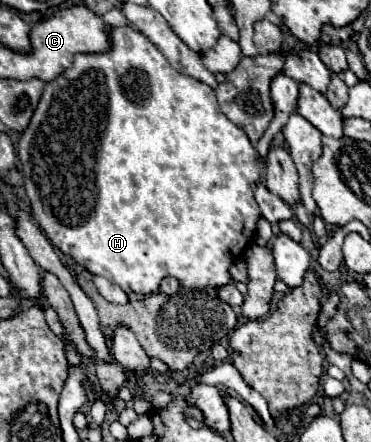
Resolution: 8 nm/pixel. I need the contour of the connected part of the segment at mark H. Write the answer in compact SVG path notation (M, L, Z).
M116 26L108 32L110 50L100 54L76 54L74 64L64 70L60 76L50 80L44 86L42 98L34 110L34 116L28 128L22 132L18 142L18 158L22 162L24 172L24 188L32 206L32 216L38 220L50 242L60 248L64 254L72 256L80 266L90 270L96 276L104 276L110 282L118 284L126 294L154 294L162 278L172 276L184 288L220 288L226 286L232 278L228 268L236 260L236 256L246 248L256 230L256 222L262 216L260 208L254 200L254 188L264 178L264 158L250 144L248 136L232 124L220 110L214 90L196 80L172 70L170 62L160 54L160 50L138 30L132 26Z

